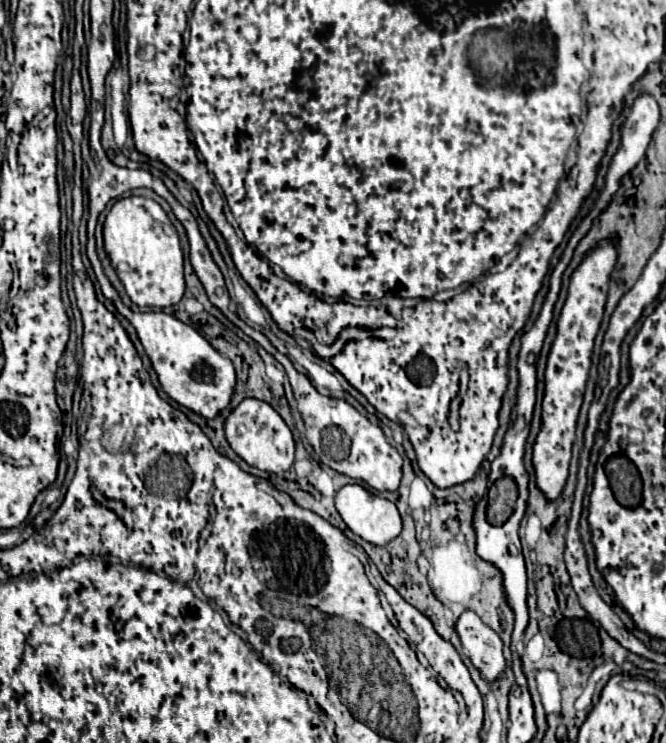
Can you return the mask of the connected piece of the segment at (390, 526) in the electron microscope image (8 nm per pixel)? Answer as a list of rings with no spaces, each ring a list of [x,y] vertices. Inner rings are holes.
[[[358,483],[344,485],[336,493],[336,509],[338,509],[340,517],[344,519],[344,523],[350,527],[350,531],[372,545],[386,545],[402,533],[402,517],[398,513],[398,507],[392,501],[366,491]]]

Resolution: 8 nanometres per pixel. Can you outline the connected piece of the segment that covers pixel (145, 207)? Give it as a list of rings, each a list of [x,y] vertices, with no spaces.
[[[124,197],[116,201],[104,223],[104,247],[128,297],[138,307],[168,307],[180,303],[184,295],[180,239],[156,201],[146,197]]]

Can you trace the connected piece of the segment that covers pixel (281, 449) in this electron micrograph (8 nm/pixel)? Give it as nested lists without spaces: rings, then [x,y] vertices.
[[[244,399],[226,419],[224,425],[226,431],[226,439],[230,443],[230,447],[252,467],[260,469],[260,471],[268,471],[268,473],[276,473],[282,475],[284,471],[288,471],[294,463],[294,437],[292,431],[288,429],[288,425],[284,423],[284,419],[264,401],[258,399]]]

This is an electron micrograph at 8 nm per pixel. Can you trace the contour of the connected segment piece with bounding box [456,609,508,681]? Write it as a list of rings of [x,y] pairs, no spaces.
[[[464,611],[456,623],[456,633],[472,665],[488,679],[496,681],[506,673],[506,659],[502,653],[502,639],[494,633],[490,625],[486,625],[474,611]]]

